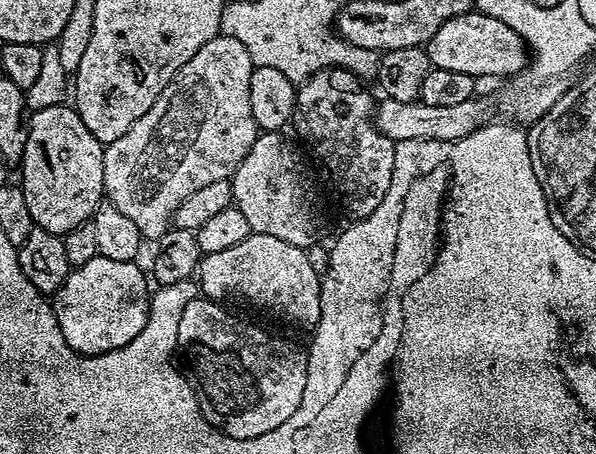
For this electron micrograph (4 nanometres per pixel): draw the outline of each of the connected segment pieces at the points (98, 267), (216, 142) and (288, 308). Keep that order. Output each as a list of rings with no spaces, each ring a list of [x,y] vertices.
[[[95,256],[90,258],[90,262],[72,268],[66,282],[62,282],[62,286],[58,286],[50,303],[58,318],[62,338],[66,338],[66,342],[75,352],[82,356],[106,354],[110,350],[118,350],[122,346],[134,342],[134,338],[138,338],[138,334],[142,334],[142,326],[146,326],[150,311],[150,287],[148,288],[150,280],[145,269],[143,272],[138,265],[136,260],[114,262],[114,258]]]
[[[215,36],[206,46],[183,64],[174,78],[158,94],[154,106],[104,149],[104,195],[107,203],[118,206],[134,226],[143,234],[145,241],[159,240],[172,224],[172,215],[202,186],[210,182],[231,180],[242,158],[254,146],[258,129],[254,122],[254,110],[250,110],[250,74],[254,65],[246,46],[238,38]]]
[[[257,232],[238,242],[238,246],[230,246],[230,250],[205,255],[198,269],[200,290],[208,299],[224,302],[227,296],[240,295],[256,308],[273,308],[286,319],[308,326],[315,326],[320,321],[321,279],[321,273],[310,266],[305,249],[290,246],[290,242],[282,242],[282,238]]]

